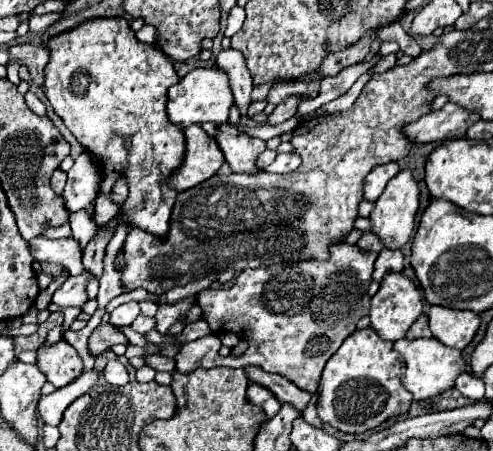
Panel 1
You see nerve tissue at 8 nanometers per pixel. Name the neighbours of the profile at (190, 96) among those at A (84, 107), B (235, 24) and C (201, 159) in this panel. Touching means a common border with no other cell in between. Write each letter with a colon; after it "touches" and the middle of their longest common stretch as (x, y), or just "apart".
A: touches (166, 106)
B: apart
C: touches (190, 125)

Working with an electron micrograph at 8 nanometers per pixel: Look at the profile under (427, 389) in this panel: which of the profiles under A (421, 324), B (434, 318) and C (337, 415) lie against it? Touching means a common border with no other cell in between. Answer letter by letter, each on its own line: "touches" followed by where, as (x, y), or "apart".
A: touches (418, 337)
B: touches (445, 344)
C: touches (404, 370)

